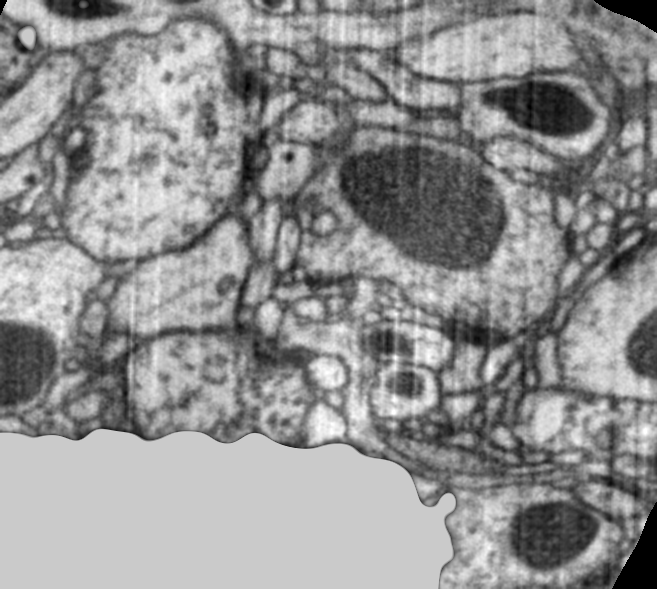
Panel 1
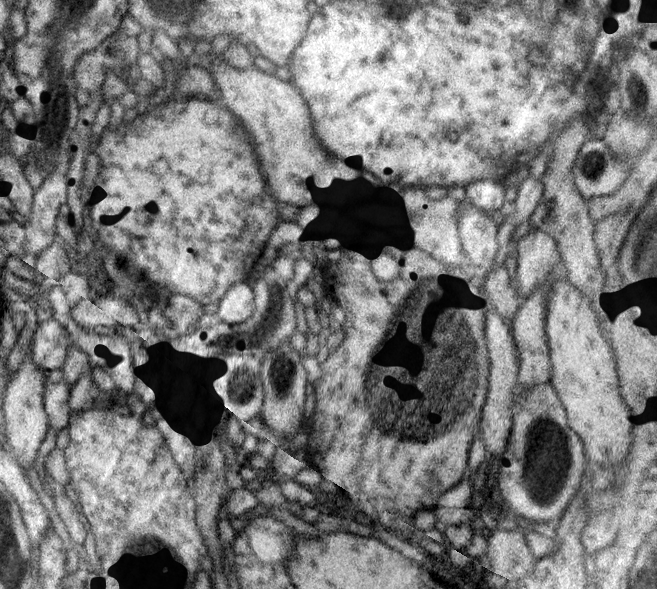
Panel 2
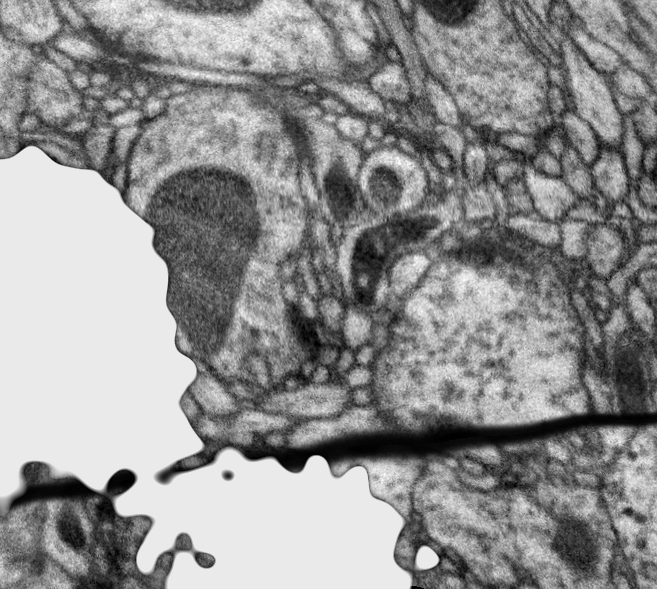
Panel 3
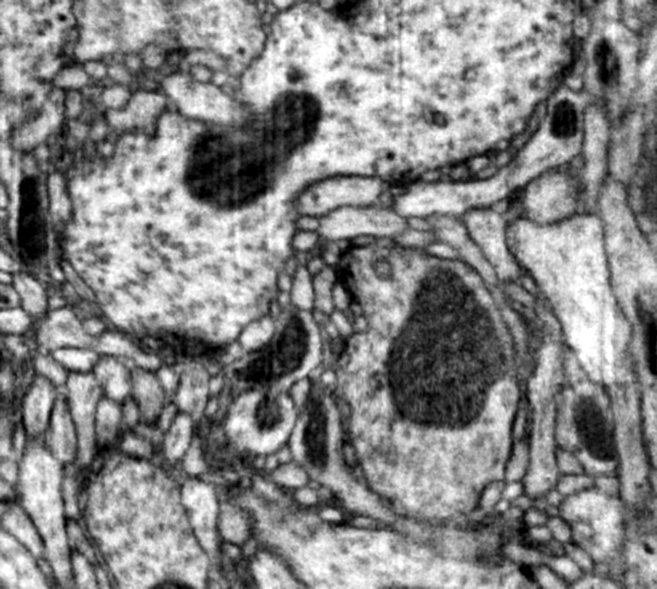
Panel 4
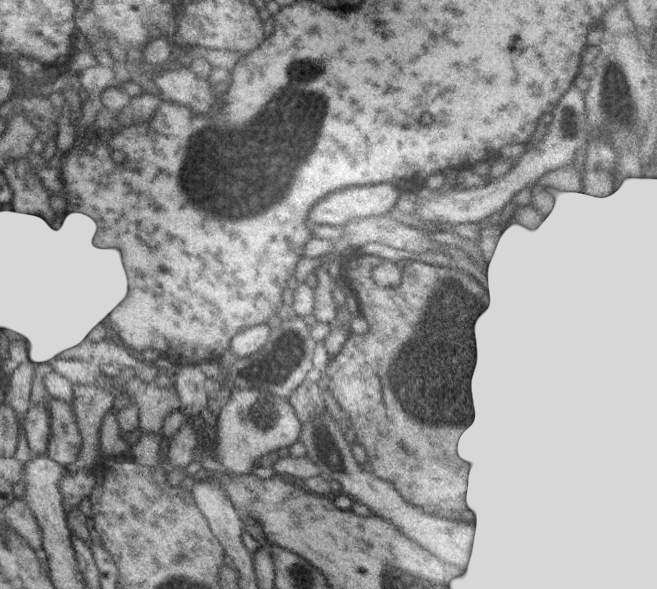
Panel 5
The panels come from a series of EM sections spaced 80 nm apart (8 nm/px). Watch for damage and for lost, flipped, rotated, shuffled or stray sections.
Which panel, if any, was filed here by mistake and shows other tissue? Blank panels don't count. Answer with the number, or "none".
none

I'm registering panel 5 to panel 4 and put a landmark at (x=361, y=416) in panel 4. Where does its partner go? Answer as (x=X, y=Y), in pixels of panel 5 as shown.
(x=365, y=413)

